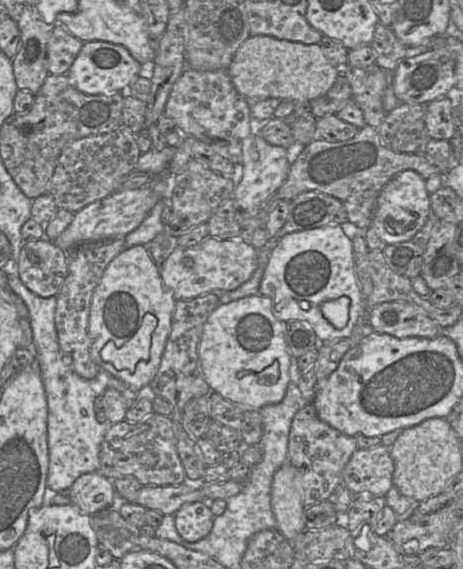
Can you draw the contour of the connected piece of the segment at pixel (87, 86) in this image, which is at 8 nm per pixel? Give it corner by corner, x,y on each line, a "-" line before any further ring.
104,41
84,42
67,76
72,86
87,95
126,92
130,83
139,76
141,64
121,46

